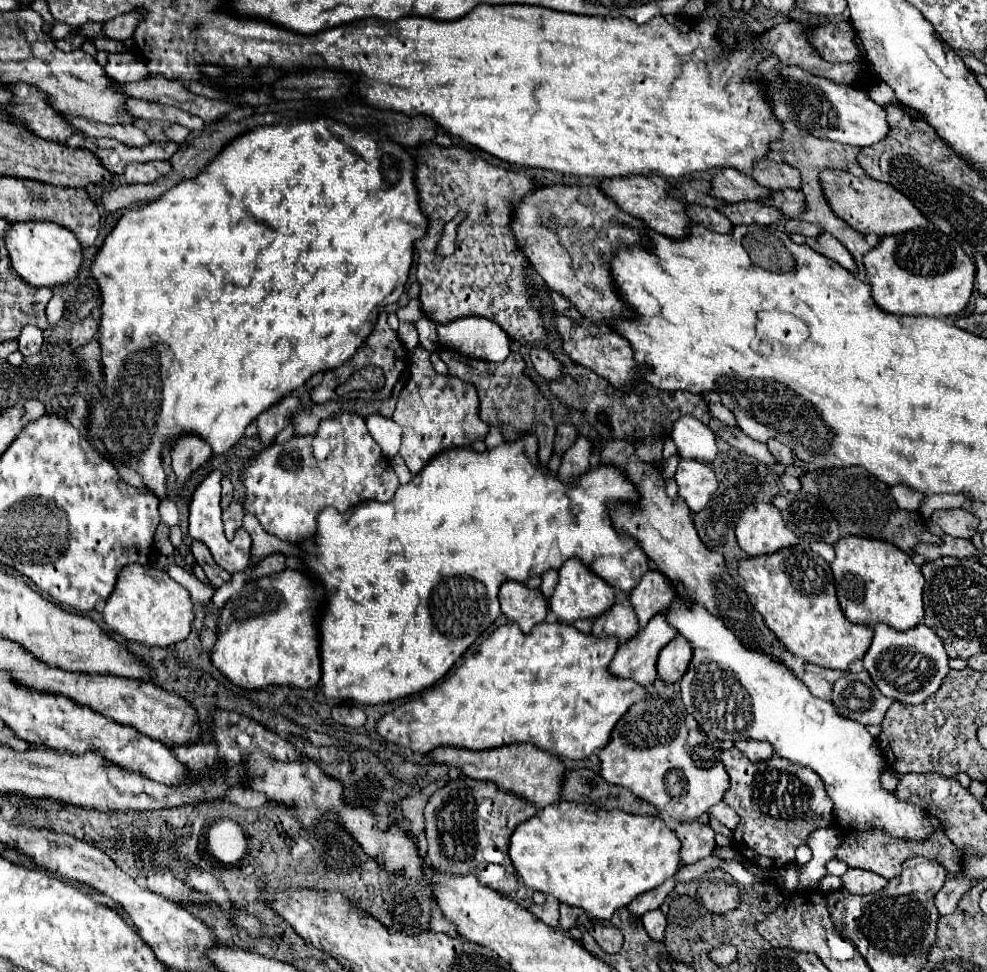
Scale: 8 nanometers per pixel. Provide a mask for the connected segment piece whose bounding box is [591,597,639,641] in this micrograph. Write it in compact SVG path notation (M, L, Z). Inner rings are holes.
M625 597L619 603L613 603L611 609L607 609L601 617L595 619L591 633L603 633L603 635L615 635L621 641L631 639L639 631L637 617L633 617L633 609L629 609L629 599Z

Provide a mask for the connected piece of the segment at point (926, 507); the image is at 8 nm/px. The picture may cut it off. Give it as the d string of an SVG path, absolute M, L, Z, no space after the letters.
M929 495L921 501L919 513L929 519L937 509L951 509L951 507L965 507L969 501L963 495Z

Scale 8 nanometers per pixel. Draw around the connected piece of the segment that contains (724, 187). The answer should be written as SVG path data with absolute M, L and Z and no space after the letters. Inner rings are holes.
M721 169L713 177L713 189L709 191L715 199L725 203L761 201L769 197L769 189L761 187L753 177L739 173L737 169Z

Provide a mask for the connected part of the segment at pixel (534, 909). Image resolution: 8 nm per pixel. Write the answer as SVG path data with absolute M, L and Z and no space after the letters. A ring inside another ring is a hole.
M549 899L549 901L543 903L543 905L531 903L531 905L529 905L529 911L531 911L537 919L541 919L543 923L547 923L549 927L557 927L557 925L559 925L559 903L553 901L553 899Z

